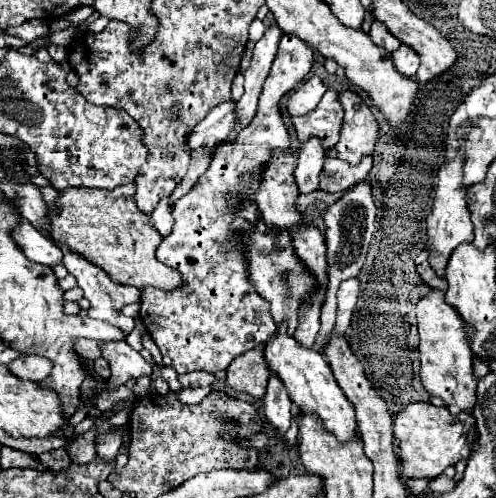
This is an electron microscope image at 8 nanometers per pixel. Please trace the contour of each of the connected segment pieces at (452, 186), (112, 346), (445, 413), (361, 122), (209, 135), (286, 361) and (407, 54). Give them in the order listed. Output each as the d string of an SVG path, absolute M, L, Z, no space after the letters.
M455 157L455 161L445 161L439 171L439 185L435 193L435 205L431 215L427 217L427 249L431 251L429 263L437 271L437 275L445 275L445 265L449 255L459 243L473 241L473 225L471 225L471 211L467 211L467 187L463 187L463 157Z
M97 341L101 349L101 357L109 361L111 377L107 379L107 387L117 387L127 383L129 379L137 379L141 375L151 375L151 365L139 355L139 351L131 349L127 341Z
M417 401L407 405L393 419L393 435L399 439L399 459L403 465L401 477L403 479L411 479L411 477L435 479L447 467L455 465L461 459L467 459L479 441L479 433L475 433L473 443L467 439L471 429L475 429L475 417L471 413L451 415L451 411L445 405L435 407L429 401Z
M347 91L339 95L345 117L341 127L341 139L335 145L339 159L357 165L363 155L371 155L379 139L379 123L371 109L359 99L359 95Z
M225 101L223 105L211 109L211 113L207 113L207 117L191 131L187 139L189 147L213 149L217 143L225 141L231 135L231 129L235 129L235 105L237 101Z
M285 323L279 329L279 333L267 341L265 359L269 363L269 369L279 375L279 379L283 381L291 399L299 405L299 409L303 413L313 413L313 415L317 413L319 419L323 421L323 427L327 431L331 431L339 443L349 443L353 439L361 439L359 431L357 431L355 409L353 409L351 401L347 401L341 387L337 385L329 363L323 359L321 353L299 347L299 343L285 333Z
M401 45L393 53L393 63L399 73L403 73L407 77L415 77L417 69L419 69L419 55L409 45Z

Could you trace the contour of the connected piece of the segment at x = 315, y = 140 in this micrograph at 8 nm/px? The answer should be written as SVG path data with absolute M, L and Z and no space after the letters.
M309 137L305 143L301 143L299 159L297 159L295 179L301 193L311 193L319 189L319 173L323 171L325 161L325 149L319 143L319 137Z

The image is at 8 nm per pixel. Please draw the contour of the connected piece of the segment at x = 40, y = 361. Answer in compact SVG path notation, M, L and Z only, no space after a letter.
M21 355L9 365L9 371L15 373L21 379L31 379L31 381L43 381L47 373L51 373L51 361L47 357L39 355Z

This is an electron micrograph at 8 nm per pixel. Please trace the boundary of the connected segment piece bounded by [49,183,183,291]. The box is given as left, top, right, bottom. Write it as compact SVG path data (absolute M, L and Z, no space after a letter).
M135 183L121 185L115 189L65 189L57 199L57 205L61 211L59 215L51 213L51 229L49 229L51 237L59 243L69 245L75 253L81 253L91 263L107 271L115 283L133 285L137 289L143 287L157 287L167 291L181 289L183 277L179 277L179 271L163 265L155 257L155 249L163 241L163 235L159 235L159 231L151 225L151 217L139 211L139 207L135 205Z

